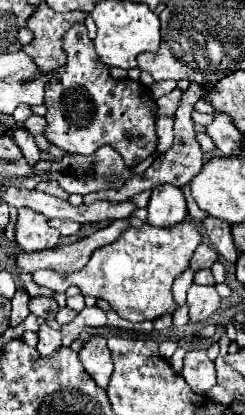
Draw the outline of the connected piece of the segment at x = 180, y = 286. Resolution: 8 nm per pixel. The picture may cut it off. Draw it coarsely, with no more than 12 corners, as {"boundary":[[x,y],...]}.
{"boundary":[[192,269],[174,281],[174,299],[186,303],[186,291],[194,279]]}

